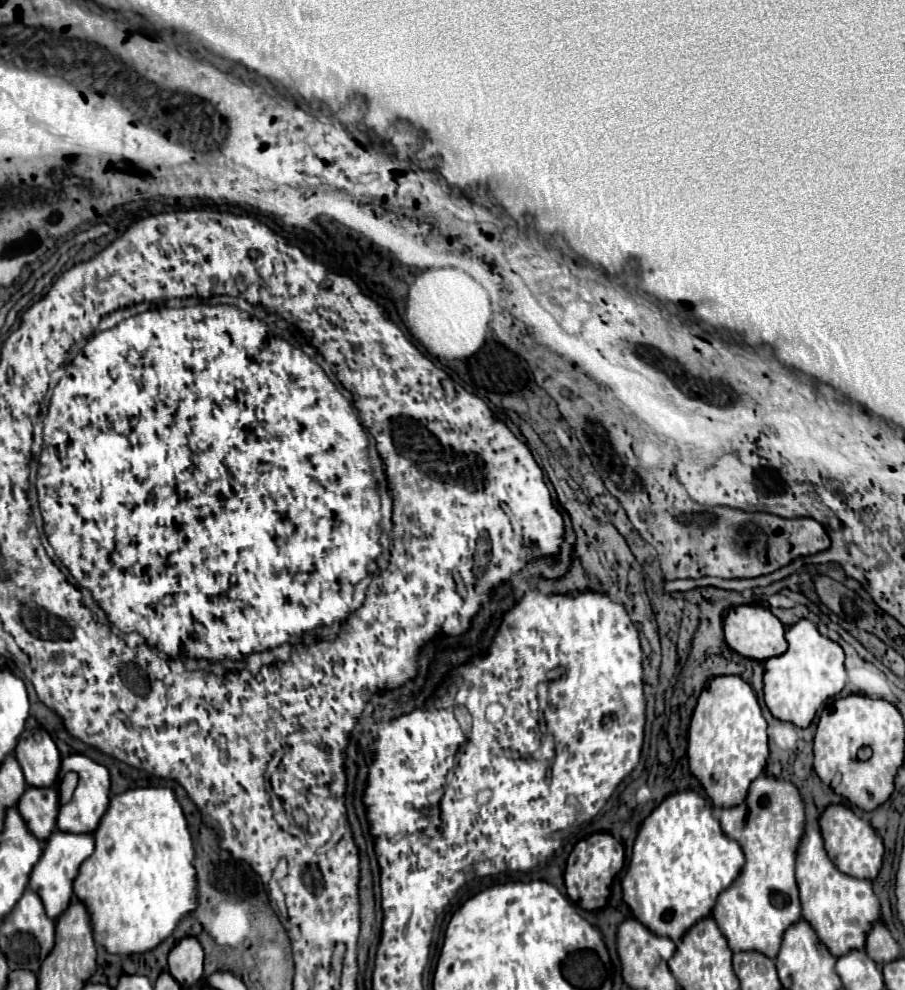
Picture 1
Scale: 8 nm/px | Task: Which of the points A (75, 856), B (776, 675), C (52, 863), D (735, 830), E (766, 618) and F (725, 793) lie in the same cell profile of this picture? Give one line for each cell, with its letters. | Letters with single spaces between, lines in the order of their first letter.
A C
B
D
E
F

